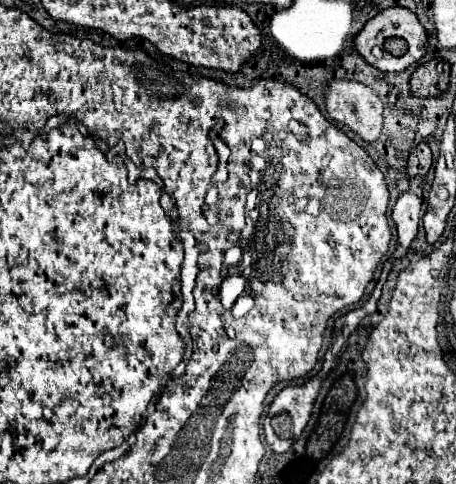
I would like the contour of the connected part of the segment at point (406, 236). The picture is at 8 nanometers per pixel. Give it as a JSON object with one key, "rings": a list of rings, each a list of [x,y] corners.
{"rings":[[[402,193],[392,209],[392,219],[396,221],[396,231],[398,231],[398,243],[393,257],[399,259],[403,257],[414,241],[418,233],[418,223],[420,223],[420,205],[422,201],[414,193]]]}

